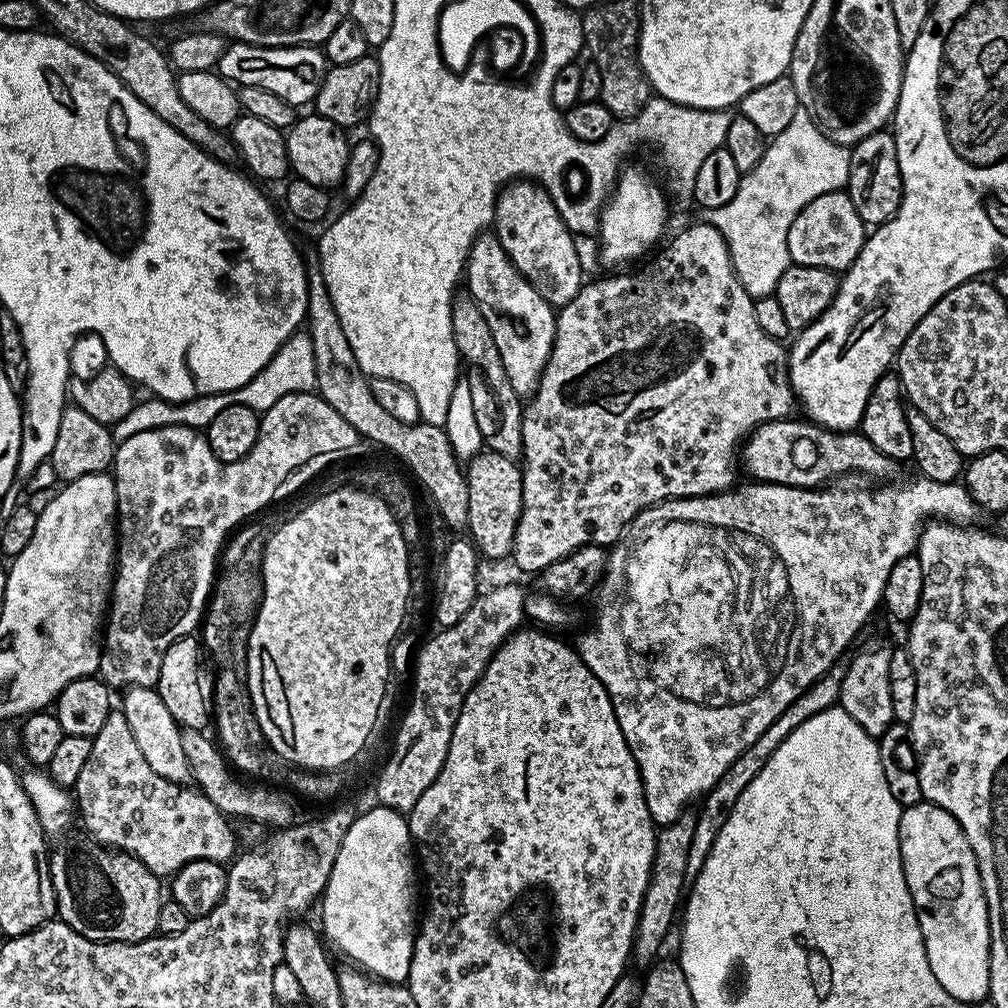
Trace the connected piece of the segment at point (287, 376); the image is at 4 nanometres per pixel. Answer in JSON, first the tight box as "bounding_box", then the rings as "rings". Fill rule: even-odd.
{"bounding_box":[111,331,316,444],"rings":[[[297,331],[287,342],[270,358],[268,365],[257,374],[246,386],[242,386],[233,392],[220,392],[217,396],[199,396],[193,400],[187,400],[181,404],[175,404],[169,400],[158,400],[155,398],[141,399],[117,424],[111,425],[113,441],[116,444],[126,442],[134,434],[142,434],[142,430],[154,430],[166,426],[186,426],[188,428],[199,428],[207,430],[210,422],[214,422],[214,414],[218,410],[226,410],[226,406],[250,406],[255,412],[263,413],[278,402],[278,398],[286,398],[291,392],[313,391],[316,371],[312,361],[312,340],[307,331]]]}

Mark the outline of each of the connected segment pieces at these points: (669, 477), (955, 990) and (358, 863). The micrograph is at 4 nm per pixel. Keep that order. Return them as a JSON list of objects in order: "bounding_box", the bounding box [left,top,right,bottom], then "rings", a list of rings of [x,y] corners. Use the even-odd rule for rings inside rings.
[{"bounding_box":[510,222,794,574],"rings":[[[701,222],[682,229],[666,244],[663,245],[664,252],[657,251],[641,272],[624,272],[621,276],[608,276],[605,280],[589,279],[578,290],[576,297],[556,312],[556,337],[550,358],[535,392],[524,405],[522,418],[522,514],[518,518],[518,530],[514,530],[510,560],[524,572],[539,574],[546,566],[587,544],[611,546],[617,543],[623,537],[620,535],[629,531],[637,514],[664,500],[705,496],[733,487],[738,480],[738,449],[748,433],[759,424],[785,419],[791,413],[788,411],[792,404],[794,408],[794,393],[788,377],[788,352],[781,341],[770,338],[762,326],[758,326],[758,318],[754,318],[753,297],[746,294],[742,282],[736,277],[726,238],[722,238],[712,224]]]},{"bounding_box":[900,804,990,1006],"rings":[[[915,804],[900,813],[900,849],[906,886],[910,886],[910,898],[914,898],[918,926],[922,930],[926,958],[930,962],[930,970],[934,970],[934,978],[942,982],[942,990],[946,990],[946,994],[950,994],[955,1000],[961,1000],[966,1006],[972,1006],[979,1000],[987,1001],[990,990],[988,903],[974,850],[970,850],[970,842],[962,826],[954,818],[954,814],[942,810],[936,804]]]},{"bounding_box":[319,806,418,984],"rings":[[[375,806],[369,812],[361,811],[356,817],[356,821],[346,830],[346,838],[342,838],[342,850],[334,862],[334,870],[330,874],[327,886],[324,887],[324,895],[319,901],[320,920],[324,923],[322,927],[322,936],[333,949],[337,948],[344,956],[349,956],[351,963],[355,967],[365,971],[369,976],[380,982],[390,984],[404,984],[410,974],[410,962],[412,961],[412,951],[416,945],[416,934],[418,928],[418,912],[416,916],[416,876],[418,880],[418,864],[414,859],[414,845],[412,835],[408,829],[407,819],[401,813],[394,811],[392,808]]]}]

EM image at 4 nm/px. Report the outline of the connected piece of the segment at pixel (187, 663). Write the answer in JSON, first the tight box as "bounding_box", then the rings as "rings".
{"bounding_box":[155,634,214,730],"rings":[[[189,634],[174,641],[170,650],[166,650],[155,689],[162,698],[162,702],[166,702],[166,710],[170,710],[170,714],[174,714],[176,723],[180,725],[181,729],[204,730],[207,729],[207,724],[209,727],[212,714],[213,681],[214,672],[206,659],[206,652],[201,641],[195,635]]]}

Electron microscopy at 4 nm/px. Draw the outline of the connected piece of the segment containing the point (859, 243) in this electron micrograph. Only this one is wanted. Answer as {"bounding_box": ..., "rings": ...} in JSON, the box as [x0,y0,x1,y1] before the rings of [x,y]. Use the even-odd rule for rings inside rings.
{"bounding_box":[788,191,866,274],"rings":[[[847,191],[822,194],[822,198],[814,198],[814,202],[794,218],[794,226],[790,226],[788,235],[788,258],[794,264],[829,268],[840,274],[849,268],[854,258],[858,258],[865,239],[866,226],[862,218],[858,218],[858,210],[854,210],[854,202],[850,202]]]}

